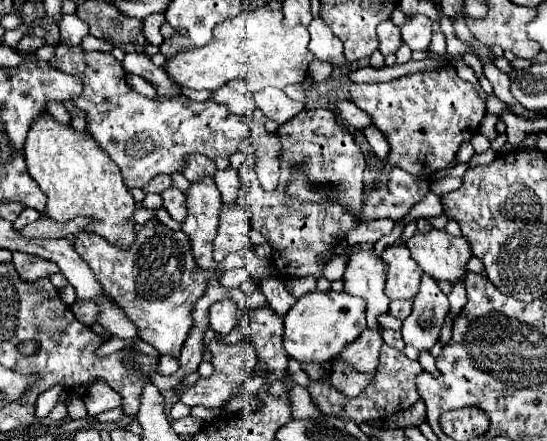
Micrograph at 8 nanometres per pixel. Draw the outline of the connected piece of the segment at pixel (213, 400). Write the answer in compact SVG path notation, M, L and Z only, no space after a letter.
M214 340L210 348L214 348L214 374L210 378L198 378L194 386L182 388L180 400L190 408L224 406L248 380L242 370L240 350L236 346Z

